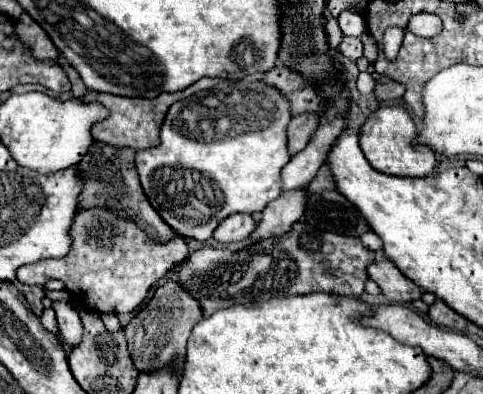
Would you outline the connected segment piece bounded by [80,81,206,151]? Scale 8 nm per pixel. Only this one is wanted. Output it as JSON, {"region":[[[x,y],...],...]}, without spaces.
{"region":[[[198,81],[198,83],[194,83],[192,87],[188,87],[186,91],[180,91],[180,93],[160,93],[160,95],[154,97],[154,99],[116,97],[116,95],[110,95],[110,93],[86,91],[86,95],[80,97],[80,101],[82,101],[82,103],[92,103],[92,101],[96,101],[96,103],[104,105],[104,107],[110,111],[110,115],[108,115],[106,119],[102,119],[102,121],[98,121],[98,123],[92,125],[92,137],[94,137],[96,141],[104,141],[104,143],[110,143],[110,145],[116,145],[116,147],[132,147],[132,149],[138,151],[138,149],[146,149],[146,147],[158,145],[158,129],[160,129],[160,125],[162,125],[162,121],[164,121],[164,115],[166,115],[168,107],[170,107],[174,101],[178,101],[178,99],[182,99],[182,97],[194,93],[194,91],[204,89],[204,85],[206,85],[206,81]]]}

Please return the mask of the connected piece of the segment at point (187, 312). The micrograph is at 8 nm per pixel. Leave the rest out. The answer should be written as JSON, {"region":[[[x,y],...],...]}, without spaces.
{"region":[[[168,279],[154,291],[154,297],[132,317],[132,321],[122,329],[128,341],[128,351],[134,367],[140,373],[160,371],[164,367],[176,367],[176,361],[184,361],[186,341],[192,327],[202,319],[202,305],[194,295],[188,295],[182,283]]]}

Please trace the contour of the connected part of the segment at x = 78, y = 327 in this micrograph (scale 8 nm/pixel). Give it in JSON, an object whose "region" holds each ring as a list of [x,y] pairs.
{"region":[[[54,303],[54,311],[56,311],[62,341],[68,343],[70,347],[76,347],[78,343],[82,343],[84,329],[82,329],[82,323],[80,323],[80,317],[78,317],[78,311],[74,309],[74,305]]]}

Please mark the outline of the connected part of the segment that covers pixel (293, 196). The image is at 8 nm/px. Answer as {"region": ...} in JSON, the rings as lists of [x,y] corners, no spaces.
{"region":[[[304,189],[284,193],[282,197],[274,199],[262,211],[262,221],[256,225],[254,233],[250,233],[248,245],[250,243],[260,243],[262,239],[278,237],[278,235],[284,235],[286,231],[290,231],[290,227],[302,217],[304,203],[306,203]]]}

